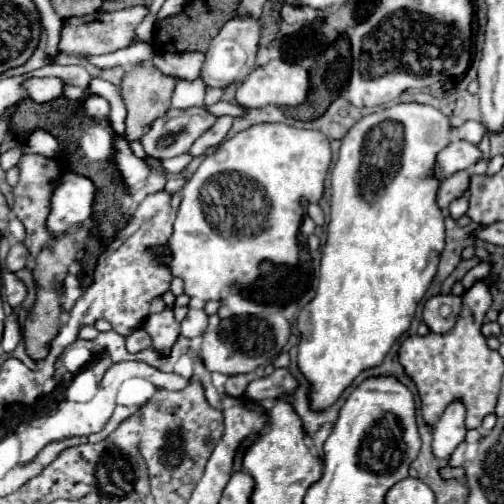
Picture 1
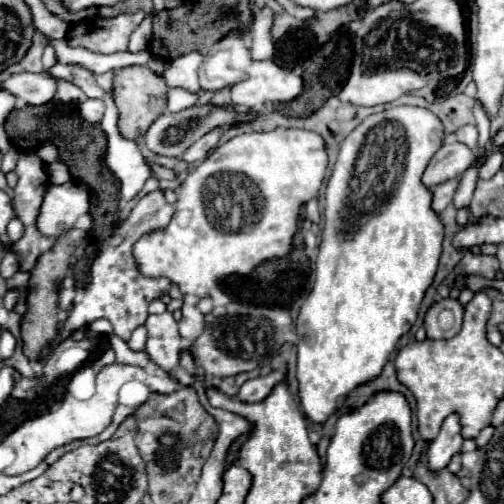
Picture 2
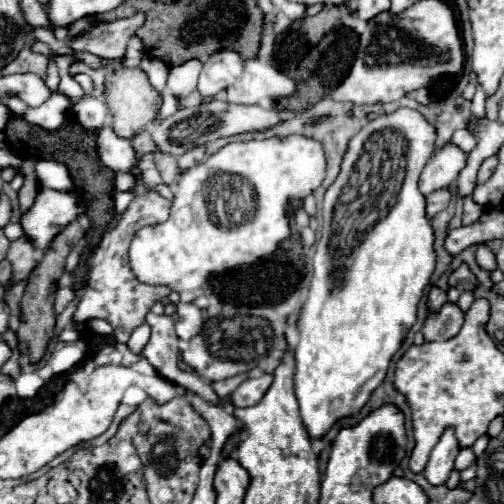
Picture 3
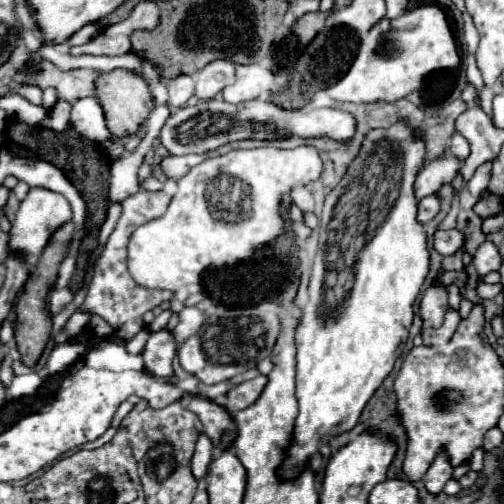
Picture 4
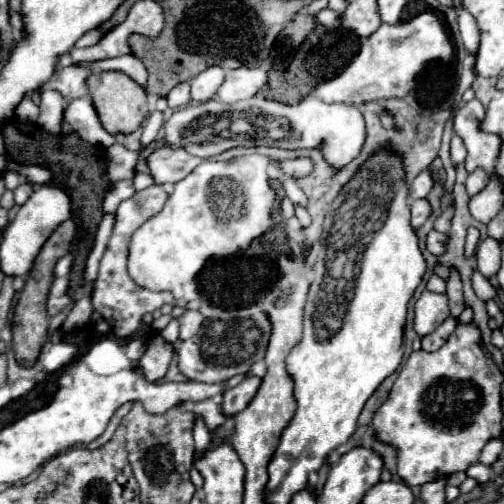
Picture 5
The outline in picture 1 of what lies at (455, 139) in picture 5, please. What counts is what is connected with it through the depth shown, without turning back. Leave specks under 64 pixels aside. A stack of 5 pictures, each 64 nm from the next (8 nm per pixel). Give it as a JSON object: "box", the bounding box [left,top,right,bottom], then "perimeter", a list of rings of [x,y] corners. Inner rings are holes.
{"box":[456,120,486,144],"perimeter":[[[468,120],[468,124],[462,124],[460,128],[456,128],[456,136],[460,140],[472,142],[472,144],[480,144],[484,134],[486,134],[486,126],[482,122],[476,122],[476,120]]]}

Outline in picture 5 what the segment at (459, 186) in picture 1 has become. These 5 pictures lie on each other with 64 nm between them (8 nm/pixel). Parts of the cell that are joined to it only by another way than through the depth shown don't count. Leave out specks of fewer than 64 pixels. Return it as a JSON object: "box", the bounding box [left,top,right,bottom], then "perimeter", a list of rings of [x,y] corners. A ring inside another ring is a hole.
{"box":[412,198,432,228],"perimeter":[[[424,198],[424,200],[414,200],[412,204],[412,226],[414,228],[420,228],[432,214],[432,206],[430,202]]]}

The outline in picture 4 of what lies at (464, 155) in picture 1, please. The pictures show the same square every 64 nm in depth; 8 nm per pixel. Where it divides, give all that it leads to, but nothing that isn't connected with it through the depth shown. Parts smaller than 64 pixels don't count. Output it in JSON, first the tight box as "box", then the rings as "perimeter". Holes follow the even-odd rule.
{"box":[414,154,462,198],"perimeter":[[[446,154],[428,162],[416,178],[416,184],[414,184],[416,196],[424,198],[438,192],[444,184],[450,184],[458,176],[460,168],[462,168],[462,160],[456,160],[456,156],[452,154]]]}

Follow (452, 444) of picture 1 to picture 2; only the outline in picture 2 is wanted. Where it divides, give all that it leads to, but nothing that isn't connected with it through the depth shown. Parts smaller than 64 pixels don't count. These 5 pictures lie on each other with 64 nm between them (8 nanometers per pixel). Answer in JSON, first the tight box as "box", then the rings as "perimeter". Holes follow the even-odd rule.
{"box":[428,412,464,470],"perimeter":[[[454,412],[444,420],[436,440],[432,440],[428,448],[428,466],[432,470],[448,466],[452,454],[456,454],[462,448],[462,442],[464,438],[460,436],[460,416],[456,416]]]}

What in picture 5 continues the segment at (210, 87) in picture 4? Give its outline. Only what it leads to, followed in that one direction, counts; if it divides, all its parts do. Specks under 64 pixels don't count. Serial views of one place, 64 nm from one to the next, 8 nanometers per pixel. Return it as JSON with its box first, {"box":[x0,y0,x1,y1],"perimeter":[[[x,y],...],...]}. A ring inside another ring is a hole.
{"box":[190,66,226,102],"perimeter":[[[220,66],[206,68],[198,76],[194,76],[192,84],[190,84],[192,86],[192,100],[194,102],[206,102],[206,100],[214,98],[220,84],[224,82],[224,76],[226,76],[226,70]]]}

